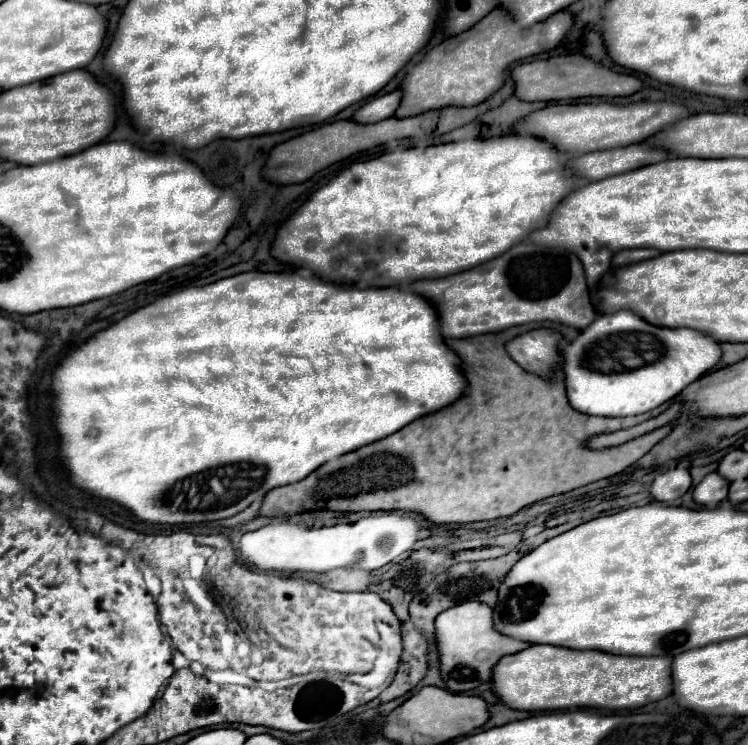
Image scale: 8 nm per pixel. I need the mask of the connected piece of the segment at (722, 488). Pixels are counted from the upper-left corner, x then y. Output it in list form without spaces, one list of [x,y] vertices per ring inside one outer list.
[[[711,472],[703,478],[701,484],[695,486],[693,500],[699,506],[711,508],[711,506],[715,506],[727,498],[727,490],[729,490],[729,482],[725,478],[721,478],[717,472]]]

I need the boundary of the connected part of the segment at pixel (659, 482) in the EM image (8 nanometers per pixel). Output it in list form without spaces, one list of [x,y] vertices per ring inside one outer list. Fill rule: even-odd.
[[[669,468],[661,474],[651,484],[651,496],[659,502],[675,502],[679,500],[687,490],[691,488],[691,474],[687,468]]]

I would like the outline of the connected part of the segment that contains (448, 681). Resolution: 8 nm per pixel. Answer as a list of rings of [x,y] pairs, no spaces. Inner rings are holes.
[[[465,602],[441,612],[435,620],[435,642],[439,650],[441,678],[447,690],[453,694],[463,694],[467,690],[473,690],[489,682],[493,674],[493,666],[501,656],[521,652],[529,646],[525,642],[517,642],[495,632],[491,620],[491,608],[483,602]],[[479,652],[485,652],[487,656],[479,660]]]

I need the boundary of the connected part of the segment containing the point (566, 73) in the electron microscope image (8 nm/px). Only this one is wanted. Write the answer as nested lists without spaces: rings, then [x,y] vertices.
[[[583,54],[569,56],[553,56],[549,60],[533,60],[519,64],[511,70],[511,78],[515,84],[515,98],[523,102],[559,102],[559,100],[577,100],[577,98],[615,98],[615,96],[631,96],[643,88],[643,82],[629,74],[613,72]]]

